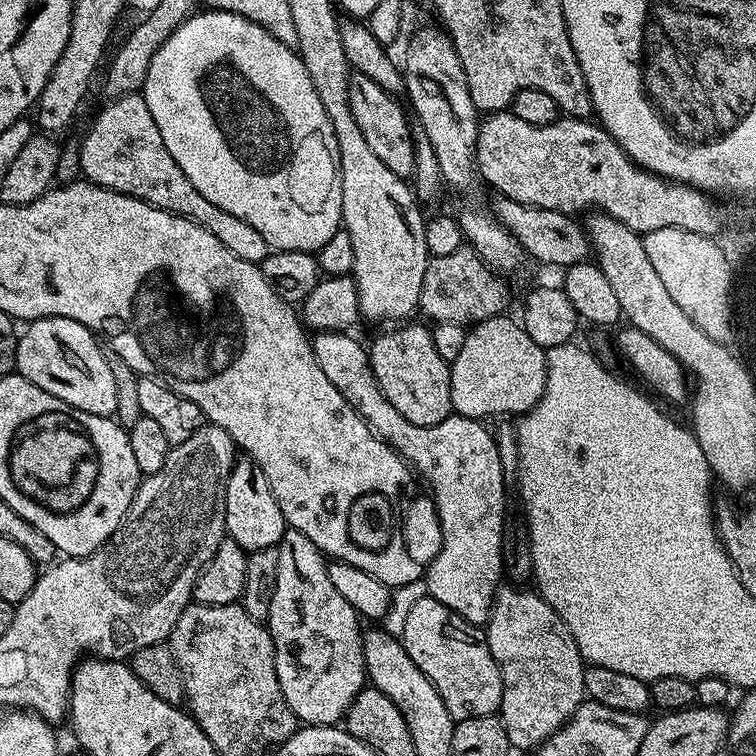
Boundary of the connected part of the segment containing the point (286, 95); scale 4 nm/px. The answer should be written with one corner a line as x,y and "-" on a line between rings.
200,10
178,25
174,34
162,42
158,54
154,54
154,62
150,62
150,74
146,74
142,95
150,114
154,114
154,122
158,122
158,134
162,134
166,150
170,150
170,158
182,166
182,174
194,182
198,194
214,202
214,206
222,206
226,214
234,214
234,218
242,218
242,222
254,226
254,230
266,238
269,249
277,252
302,250
316,254
322,246
326,246
326,242
330,242
330,238
334,238
336,232
341,231
344,215
338,138
334,138
334,126
326,114
326,106
322,106
322,98
318,98
318,90
314,90
314,82
310,82
310,74
296,48
288,48
262,26
233,12

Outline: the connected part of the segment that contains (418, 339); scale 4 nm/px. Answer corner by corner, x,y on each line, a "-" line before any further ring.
404,322
399,326
389,327
392,328
389,332
378,333
368,348
368,361
382,394
386,394
386,402
390,402
390,406
394,406
394,410
398,410
398,414
402,414
406,422
414,422
414,426
434,426
453,415
450,400
450,361
438,354
431,327
423,328
420,324
412,323

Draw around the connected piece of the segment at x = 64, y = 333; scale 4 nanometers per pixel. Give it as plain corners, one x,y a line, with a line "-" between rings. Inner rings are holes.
57,316
31,321
25,328
28,329
25,332
23,329
16,341
15,371
22,378
34,382
46,394
54,394
54,398
86,410
86,414
115,417
118,386
114,386
114,374
110,374
104,348
92,329

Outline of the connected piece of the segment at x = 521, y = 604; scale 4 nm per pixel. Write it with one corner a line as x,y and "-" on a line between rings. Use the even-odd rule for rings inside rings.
501,586
496,589
496,601
486,625
486,639
494,662
498,662
504,689
500,703
499,717
506,726
508,743
513,749
539,749
541,744
568,723
568,719
585,703
584,672
586,661
578,650
566,622
540,596
528,586

